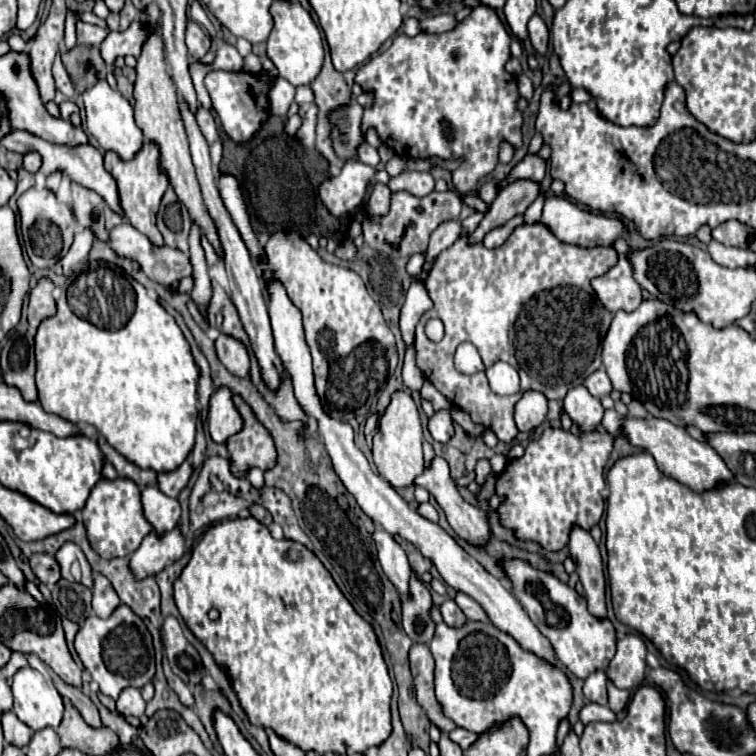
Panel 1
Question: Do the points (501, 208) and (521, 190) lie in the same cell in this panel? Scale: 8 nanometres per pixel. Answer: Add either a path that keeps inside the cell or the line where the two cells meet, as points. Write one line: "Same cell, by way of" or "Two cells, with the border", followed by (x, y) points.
Same cell, by way of (510, 199)

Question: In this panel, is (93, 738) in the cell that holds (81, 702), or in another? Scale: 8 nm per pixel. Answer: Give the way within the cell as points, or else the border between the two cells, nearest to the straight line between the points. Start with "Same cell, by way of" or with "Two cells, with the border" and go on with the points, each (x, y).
Two cells, with the border (68, 699), (74, 704), (74, 707), (78, 709), (79, 714), (83, 717), (83, 722), (86, 722), (87, 726), (95, 728), (100, 728), (103, 726)

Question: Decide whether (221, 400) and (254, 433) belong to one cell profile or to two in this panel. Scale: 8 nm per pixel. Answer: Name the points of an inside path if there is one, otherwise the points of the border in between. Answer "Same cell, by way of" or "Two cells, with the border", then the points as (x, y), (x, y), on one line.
Two cells, with the border (224, 448), (228, 439), (244, 428), (244, 419), (242, 419), (242, 415), (240, 415), (240, 411), (238, 411), (234, 403), (233, 394)

